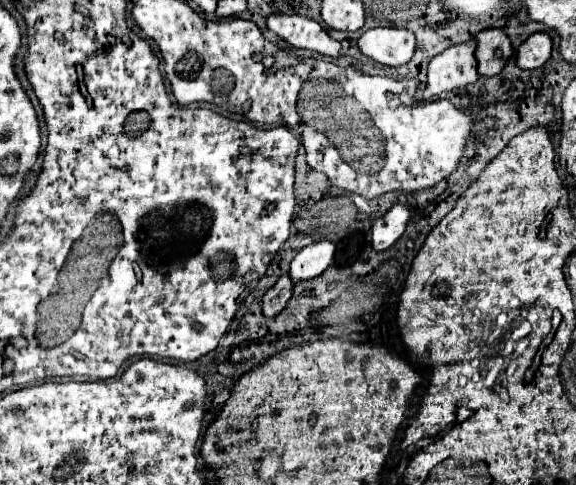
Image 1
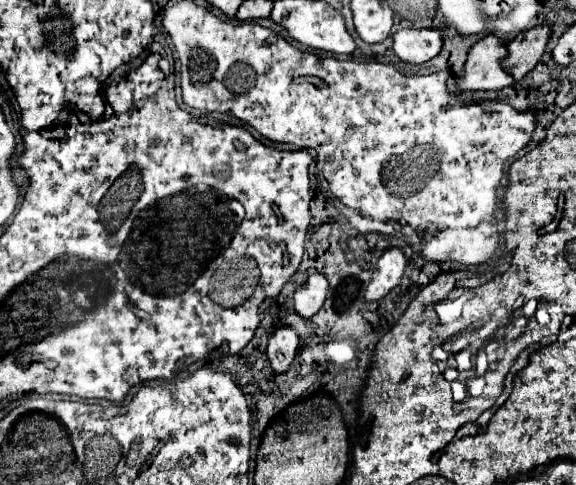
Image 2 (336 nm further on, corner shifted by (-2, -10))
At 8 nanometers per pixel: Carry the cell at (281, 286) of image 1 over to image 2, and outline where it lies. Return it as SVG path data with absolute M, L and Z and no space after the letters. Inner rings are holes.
M289 326L279 328L271 338L269 338L269 346L267 346L267 358L271 362L273 372L283 374L289 370L295 354L297 354L297 346L299 346L299 338L297 332Z

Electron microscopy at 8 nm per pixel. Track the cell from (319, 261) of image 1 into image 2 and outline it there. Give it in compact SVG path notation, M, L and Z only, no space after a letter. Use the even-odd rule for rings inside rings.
M311 274L305 284L295 292L295 312L301 318L315 316L327 298L327 278L323 274Z

